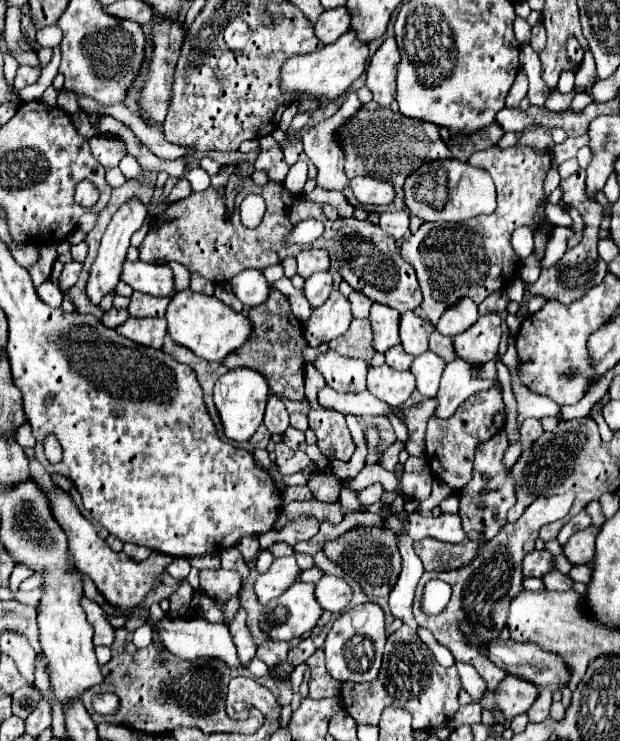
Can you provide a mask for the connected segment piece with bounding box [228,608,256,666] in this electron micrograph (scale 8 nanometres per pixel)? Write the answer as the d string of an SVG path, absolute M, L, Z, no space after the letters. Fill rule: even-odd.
M238 610L236 616L232 618L232 622L228 624L230 628L230 634L236 642L236 648L238 648L238 654L240 654L240 660L244 662L244 666L248 666L248 662L252 660L252 656L256 654L256 642L250 634L250 628L248 628L248 622L246 622L248 614L246 610Z

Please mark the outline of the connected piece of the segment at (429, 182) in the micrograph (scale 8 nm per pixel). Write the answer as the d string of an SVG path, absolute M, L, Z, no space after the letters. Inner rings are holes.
M436 160L420 166L412 176L408 176L404 184L406 206L412 214L428 220L444 220L444 222L464 222L476 218L480 214L492 214L496 208L496 188L486 170L474 168L466 162L458 160Z

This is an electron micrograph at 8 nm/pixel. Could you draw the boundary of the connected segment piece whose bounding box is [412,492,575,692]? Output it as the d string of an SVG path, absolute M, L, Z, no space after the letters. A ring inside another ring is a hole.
M573 492L558 494L558 496L538 497L524 510L524 514L516 522L506 524L492 540L484 540L478 544L478 556L474 558L474 562L470 562L458 570L452 570L452 572L442 572L442 574L424 572L424 576L418 582L418 594L416 594L416 602L412 608L414 618L418 620L418 624L422 628L430 630L434 634L434 638L454 654L456 662L472 664L478 670L478 674L484 678L484 682L488 684L490 692L494 692L498 688L498 684L508 676L508 672L498 668L488 656L482 654L482 650L490 640L500 638L500 632L506 626L508 606L516 598L516 594L520 594L524 590L522 558L534 550L534 542L538 538L540 526L550 524L558 518L564 518L574 500ZM430 578L442 578L444 582L448 582L452 586L452 598L438 616L426 616L420 612L420 594L422 594L424 584ZM460 624L468 624L476 632L472 632L468 636L468 634L460 632Z

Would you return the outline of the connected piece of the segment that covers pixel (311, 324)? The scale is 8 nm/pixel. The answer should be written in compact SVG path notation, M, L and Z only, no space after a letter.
M334 290L322 306L312 310L312 316L304 326L304 334L310 346L318 346L342 336L348 330L350 322L352 322L350 302L346 296Z

